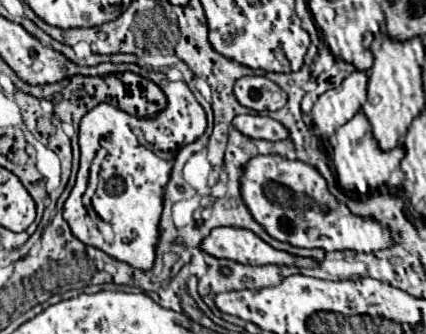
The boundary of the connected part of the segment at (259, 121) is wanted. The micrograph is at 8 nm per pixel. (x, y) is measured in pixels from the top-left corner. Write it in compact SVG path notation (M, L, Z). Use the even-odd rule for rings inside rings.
M260 114L236 116L234 126L248 138L260 138L260 140L270 140L270 142L288 138L288 130L280 122L272 120L270 116L260 116Z

